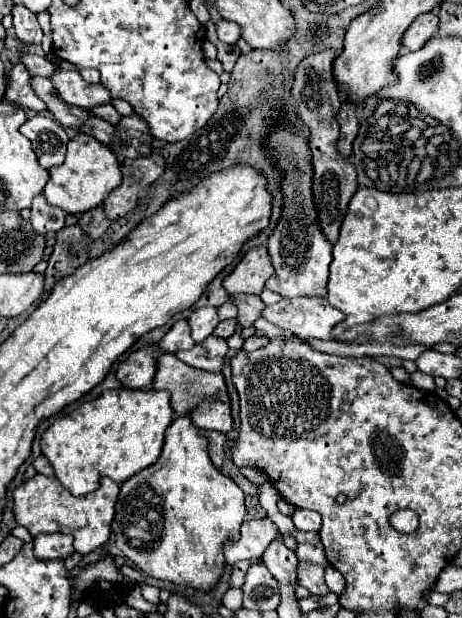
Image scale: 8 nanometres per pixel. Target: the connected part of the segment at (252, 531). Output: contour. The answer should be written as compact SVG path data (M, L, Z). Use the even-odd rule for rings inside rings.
M270 518L264 520L248 520L240 526L240 538L236 542L228 540L224 546L226 564L232 566L238 560L260 558L268 544L278 536L278 528Z

